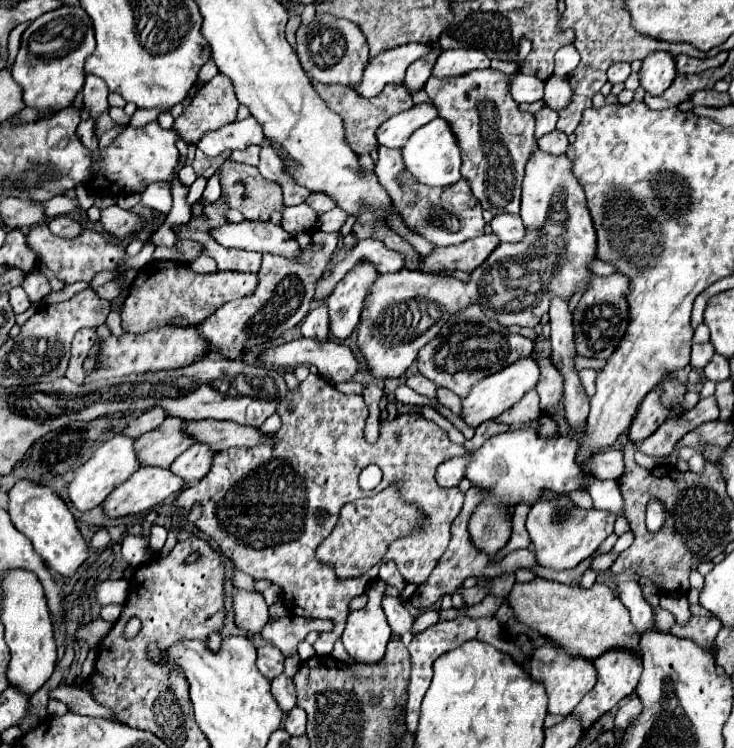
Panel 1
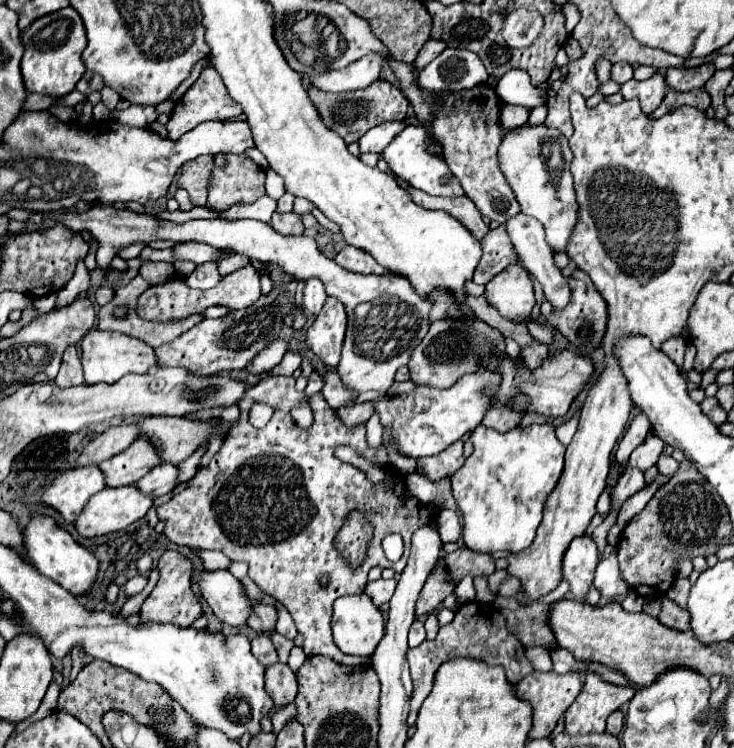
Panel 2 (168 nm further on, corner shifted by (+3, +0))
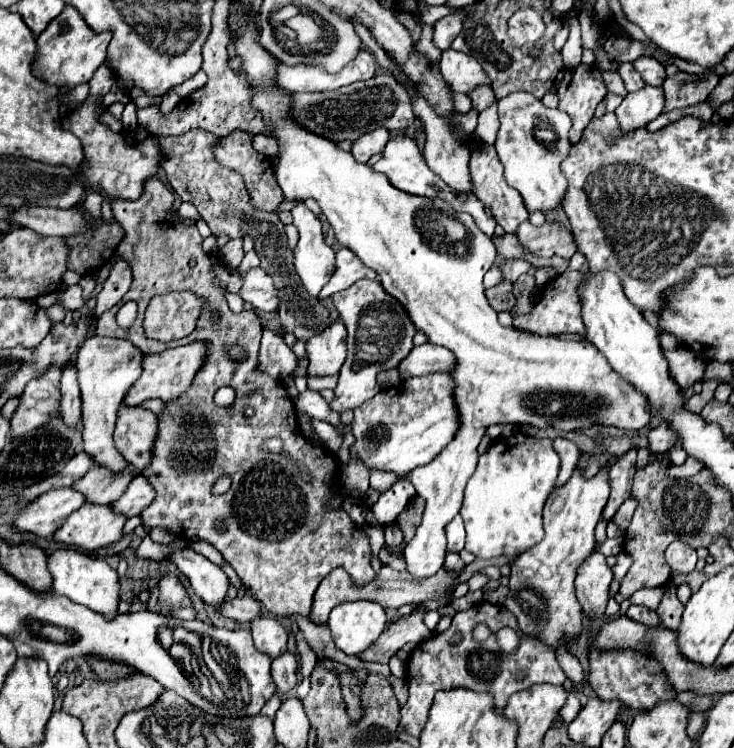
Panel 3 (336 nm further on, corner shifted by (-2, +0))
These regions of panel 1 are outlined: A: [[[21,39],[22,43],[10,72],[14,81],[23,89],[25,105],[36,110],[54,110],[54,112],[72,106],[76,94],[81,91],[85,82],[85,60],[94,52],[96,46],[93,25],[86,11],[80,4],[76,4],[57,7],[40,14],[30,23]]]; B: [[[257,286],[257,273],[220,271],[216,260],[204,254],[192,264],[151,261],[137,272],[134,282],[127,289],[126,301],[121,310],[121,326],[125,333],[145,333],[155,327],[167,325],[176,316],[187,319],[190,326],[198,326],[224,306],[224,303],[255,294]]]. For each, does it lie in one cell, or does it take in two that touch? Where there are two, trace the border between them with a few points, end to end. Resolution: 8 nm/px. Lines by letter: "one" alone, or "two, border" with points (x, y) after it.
A: one
B: two, border (188, 266), (198, 273), (218, 271)

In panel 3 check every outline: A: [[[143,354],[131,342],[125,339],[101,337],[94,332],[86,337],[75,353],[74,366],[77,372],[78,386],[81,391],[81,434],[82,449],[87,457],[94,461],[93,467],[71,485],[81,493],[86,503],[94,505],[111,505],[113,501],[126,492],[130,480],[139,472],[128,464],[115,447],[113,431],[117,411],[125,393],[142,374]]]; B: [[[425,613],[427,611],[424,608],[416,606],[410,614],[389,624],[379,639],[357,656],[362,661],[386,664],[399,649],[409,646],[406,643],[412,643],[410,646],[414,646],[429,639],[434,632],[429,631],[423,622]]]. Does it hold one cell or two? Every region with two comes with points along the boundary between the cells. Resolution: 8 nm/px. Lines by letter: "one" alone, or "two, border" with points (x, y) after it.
A: two, border (94, 465), (102, 466), (111, 473), (121, 473), (128, 470), (133, 475)
B: one

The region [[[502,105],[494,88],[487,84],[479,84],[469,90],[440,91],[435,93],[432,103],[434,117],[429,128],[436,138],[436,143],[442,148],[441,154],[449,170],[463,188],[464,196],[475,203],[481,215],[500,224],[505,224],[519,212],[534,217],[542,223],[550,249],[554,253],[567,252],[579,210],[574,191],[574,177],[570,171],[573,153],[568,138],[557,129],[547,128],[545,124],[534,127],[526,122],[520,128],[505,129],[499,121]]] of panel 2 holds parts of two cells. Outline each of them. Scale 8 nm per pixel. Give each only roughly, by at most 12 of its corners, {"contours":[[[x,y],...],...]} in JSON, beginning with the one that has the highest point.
{"contours":[[[492,86],[440,91],[429,128],[464,196],[505,224],[520,206],[501,172]],[[528,122],[498,150],[520,212],[567,252],[579,206],[568,138]]]}

